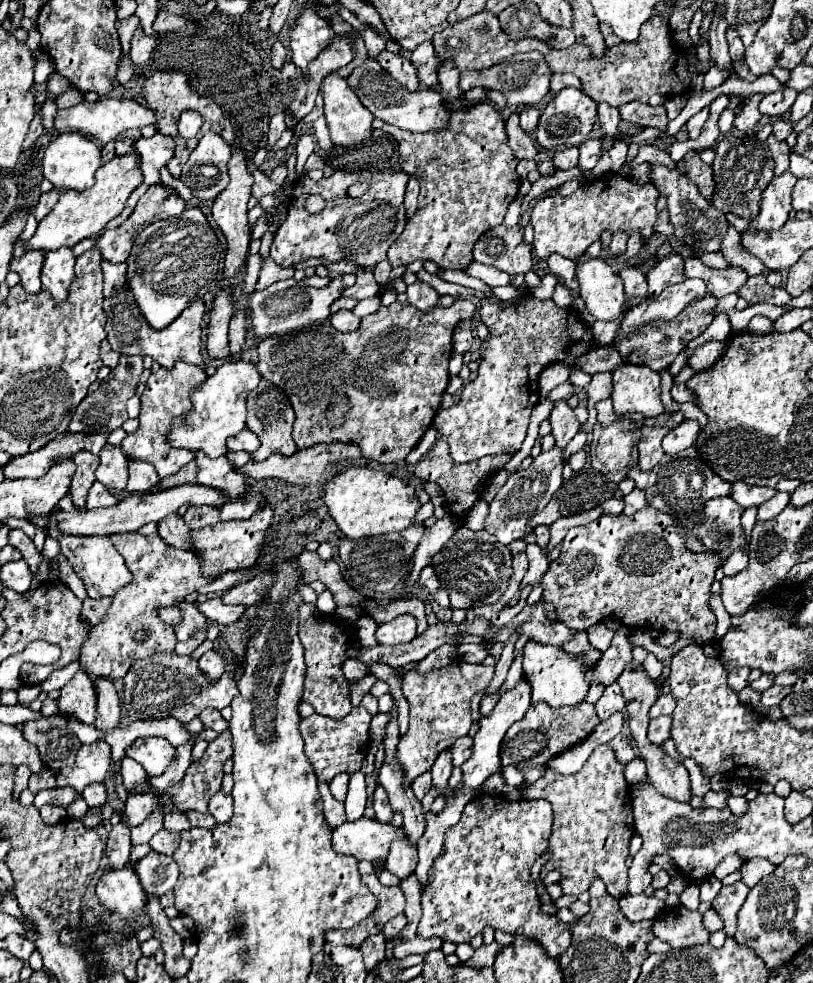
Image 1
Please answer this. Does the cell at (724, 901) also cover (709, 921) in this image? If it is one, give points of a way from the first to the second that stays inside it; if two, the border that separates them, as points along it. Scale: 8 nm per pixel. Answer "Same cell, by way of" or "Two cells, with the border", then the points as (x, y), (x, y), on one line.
Two cells, with the border (712, 908), (716, 910), (716, 913), (718, 913), (718, 915), (720, 915), (720, 917), (722, 918), (722, 921), (724, 921), (724, 930)

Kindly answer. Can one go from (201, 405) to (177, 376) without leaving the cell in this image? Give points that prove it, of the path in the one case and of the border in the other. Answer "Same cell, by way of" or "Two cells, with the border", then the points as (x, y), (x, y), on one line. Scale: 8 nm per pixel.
Two cells, with the border (170, 430), (172, 421), (177, 416), (185, 415), (189, 410), (192, 410), (190, 395), (207, 377)

